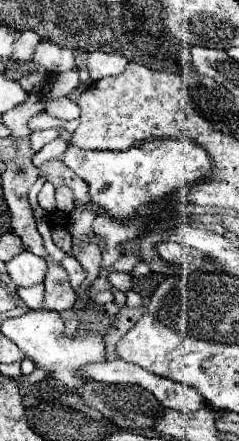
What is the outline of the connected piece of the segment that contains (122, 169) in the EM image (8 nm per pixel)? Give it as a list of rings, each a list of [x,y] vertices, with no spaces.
[[[153,138],[145,146],[133,146],[125,152],[117,150],[83,150],[67,146],[61,162],[83,178],[89,186],[89,200],[119,222],[135,220],[139,210],[151,202],[161,202],[171,192],[187,192],[193,184],[205,182],[213,172],[211,156],[193,140]]]

